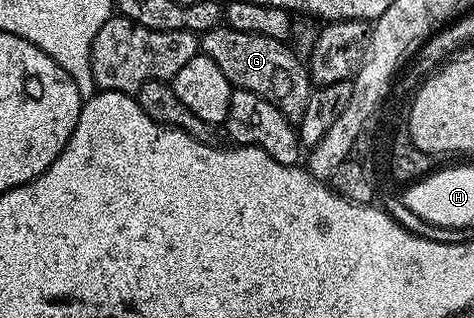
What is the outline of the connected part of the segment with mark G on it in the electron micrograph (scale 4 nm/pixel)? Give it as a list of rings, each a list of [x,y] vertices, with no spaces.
[[[228,25],[213,27],[199,39],[202,54],[210,56],[236,90],[255,93],[273,105],[292,123],[298,123],[310,100],[313,82],[308,68],[285,47],[282,40],[243,33]]]

